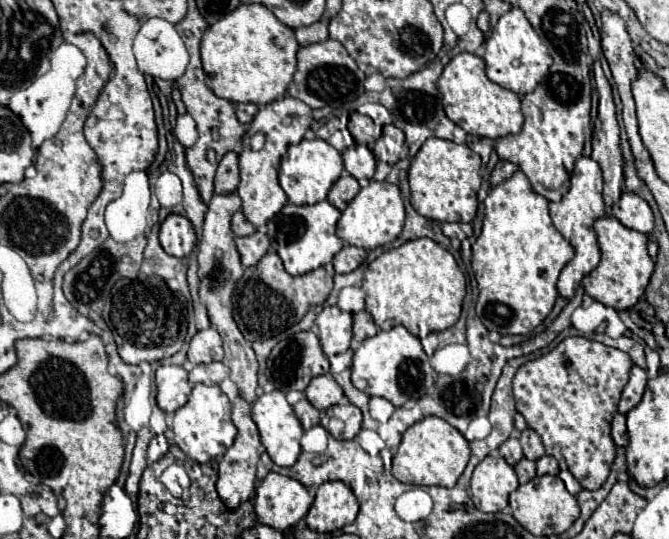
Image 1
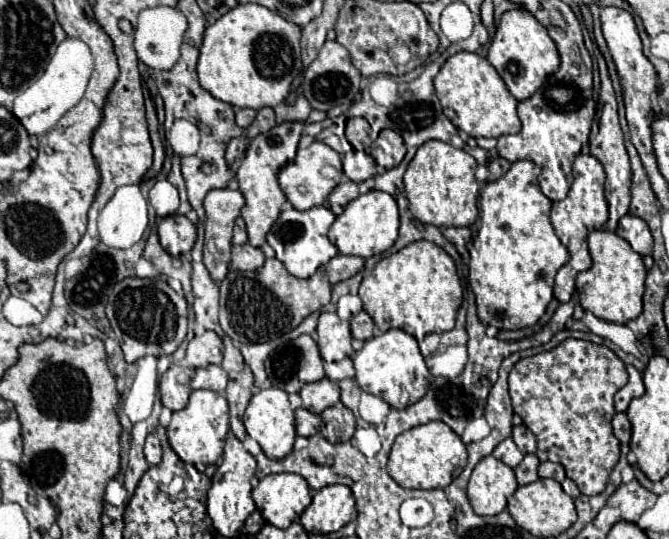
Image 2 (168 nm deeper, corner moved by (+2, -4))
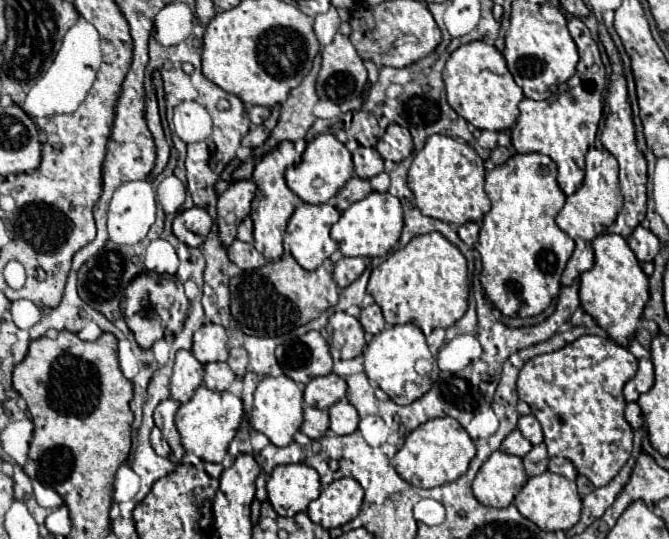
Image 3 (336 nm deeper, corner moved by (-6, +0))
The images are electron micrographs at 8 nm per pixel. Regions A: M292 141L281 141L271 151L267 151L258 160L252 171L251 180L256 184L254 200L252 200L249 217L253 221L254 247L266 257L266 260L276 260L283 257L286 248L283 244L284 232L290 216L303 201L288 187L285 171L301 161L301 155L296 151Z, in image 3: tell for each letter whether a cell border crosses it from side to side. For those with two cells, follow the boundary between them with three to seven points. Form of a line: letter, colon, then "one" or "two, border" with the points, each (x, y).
A: one

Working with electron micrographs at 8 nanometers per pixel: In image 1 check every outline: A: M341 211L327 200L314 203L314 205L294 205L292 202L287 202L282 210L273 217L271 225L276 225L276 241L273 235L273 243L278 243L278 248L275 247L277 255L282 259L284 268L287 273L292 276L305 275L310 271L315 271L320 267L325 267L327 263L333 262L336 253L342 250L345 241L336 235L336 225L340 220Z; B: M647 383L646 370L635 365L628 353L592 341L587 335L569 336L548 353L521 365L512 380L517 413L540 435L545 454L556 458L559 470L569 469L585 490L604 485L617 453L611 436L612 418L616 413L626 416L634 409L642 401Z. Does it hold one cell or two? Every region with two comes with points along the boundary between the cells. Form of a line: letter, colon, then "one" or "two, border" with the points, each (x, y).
A: one
B: two, border (634, 364), (629, 370), (628, 379), (621, 391), (617, 412)

